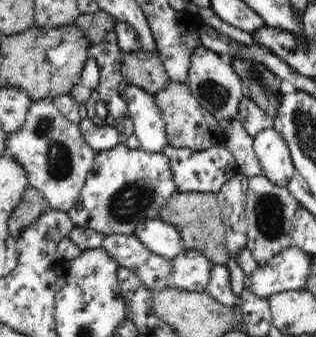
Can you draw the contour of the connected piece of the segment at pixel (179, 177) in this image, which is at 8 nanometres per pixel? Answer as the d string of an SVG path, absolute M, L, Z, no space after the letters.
M223 145L202 151L168 146L163 153L170 159L173 178L180 192L216 193L230 177L241 173L232 153Z

